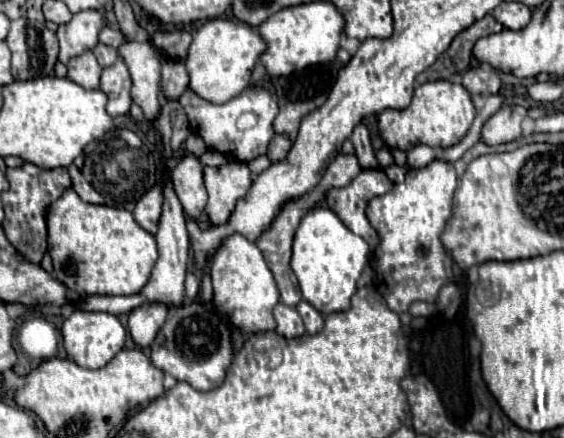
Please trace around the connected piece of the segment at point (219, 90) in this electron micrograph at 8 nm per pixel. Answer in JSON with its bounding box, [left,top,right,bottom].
[186,19,266,103]

